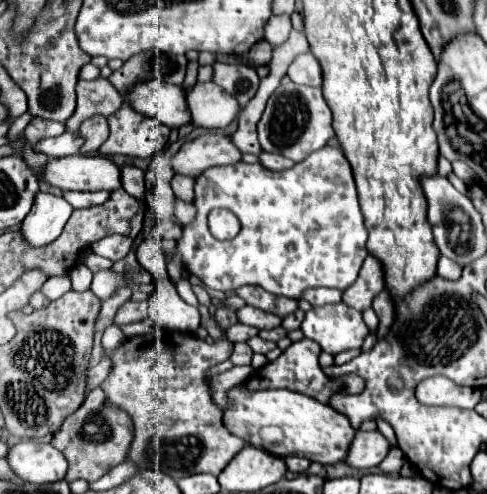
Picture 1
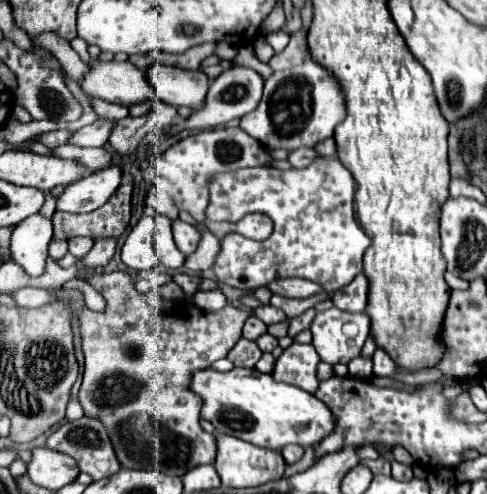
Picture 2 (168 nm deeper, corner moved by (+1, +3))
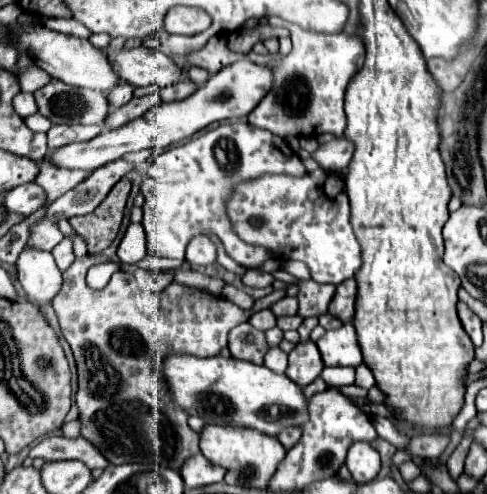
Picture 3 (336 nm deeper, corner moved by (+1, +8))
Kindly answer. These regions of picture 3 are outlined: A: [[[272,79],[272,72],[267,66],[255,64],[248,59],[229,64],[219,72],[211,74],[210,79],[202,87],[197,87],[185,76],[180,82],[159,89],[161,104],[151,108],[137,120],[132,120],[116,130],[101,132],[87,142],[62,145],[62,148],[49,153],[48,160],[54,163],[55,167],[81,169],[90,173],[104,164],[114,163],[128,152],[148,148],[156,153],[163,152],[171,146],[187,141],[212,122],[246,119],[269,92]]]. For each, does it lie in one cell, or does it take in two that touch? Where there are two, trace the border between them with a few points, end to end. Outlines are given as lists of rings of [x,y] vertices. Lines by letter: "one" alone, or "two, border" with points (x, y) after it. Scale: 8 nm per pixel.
A: two, border (197, 88), (179, 100), (161, 102)

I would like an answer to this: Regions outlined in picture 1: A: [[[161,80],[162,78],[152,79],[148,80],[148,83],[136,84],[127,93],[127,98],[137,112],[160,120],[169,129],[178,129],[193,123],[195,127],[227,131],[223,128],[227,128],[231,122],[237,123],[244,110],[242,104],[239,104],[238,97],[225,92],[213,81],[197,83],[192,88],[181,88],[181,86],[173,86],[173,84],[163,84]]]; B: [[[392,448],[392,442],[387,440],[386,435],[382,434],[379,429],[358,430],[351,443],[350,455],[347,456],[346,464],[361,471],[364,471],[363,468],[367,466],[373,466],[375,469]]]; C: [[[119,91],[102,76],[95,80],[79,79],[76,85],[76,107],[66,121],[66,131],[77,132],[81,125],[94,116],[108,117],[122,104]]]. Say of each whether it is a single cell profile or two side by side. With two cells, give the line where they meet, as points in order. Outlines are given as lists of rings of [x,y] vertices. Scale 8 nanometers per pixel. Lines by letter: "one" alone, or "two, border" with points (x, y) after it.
A: two, border (186, 88), (186, 102), (192, 122)
B: one
C: one

